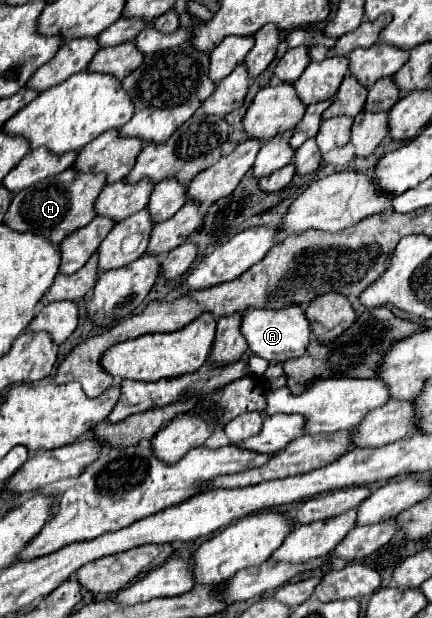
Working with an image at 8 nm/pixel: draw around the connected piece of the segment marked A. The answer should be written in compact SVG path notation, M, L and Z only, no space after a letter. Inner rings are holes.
M290 305L288 309L248 309L242 317L242 333L248 341L248 349L270 363L300 357L310 343L310 325L300 305Z

